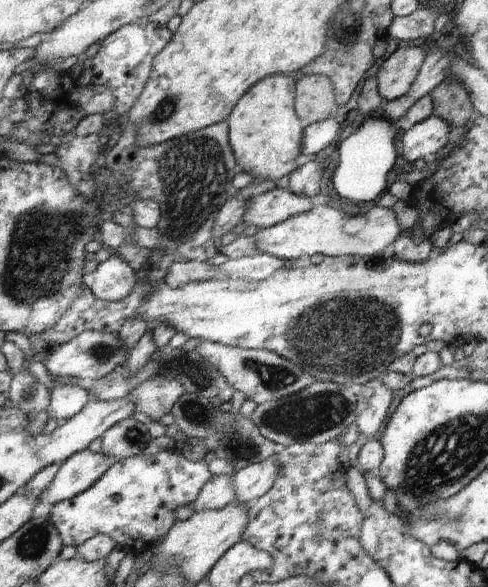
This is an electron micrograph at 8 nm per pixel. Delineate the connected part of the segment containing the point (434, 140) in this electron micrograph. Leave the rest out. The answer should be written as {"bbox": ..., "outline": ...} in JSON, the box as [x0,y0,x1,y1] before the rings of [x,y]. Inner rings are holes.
{"bbox":[402,116,452,164],"outline":[[[431,116],[427,118],[424,122],[420,124],[413,125],[413,127],[407,132],[403,132],[403,153],[402,156],[408,162],[412,164],[419,159],[429,160],[434,156],[439,154],[443,150],[443,146],[447,144],[447,141],[452,136],[452,130],[449,125],[443,121],[443,118],[439,118],[439,116]]]}

